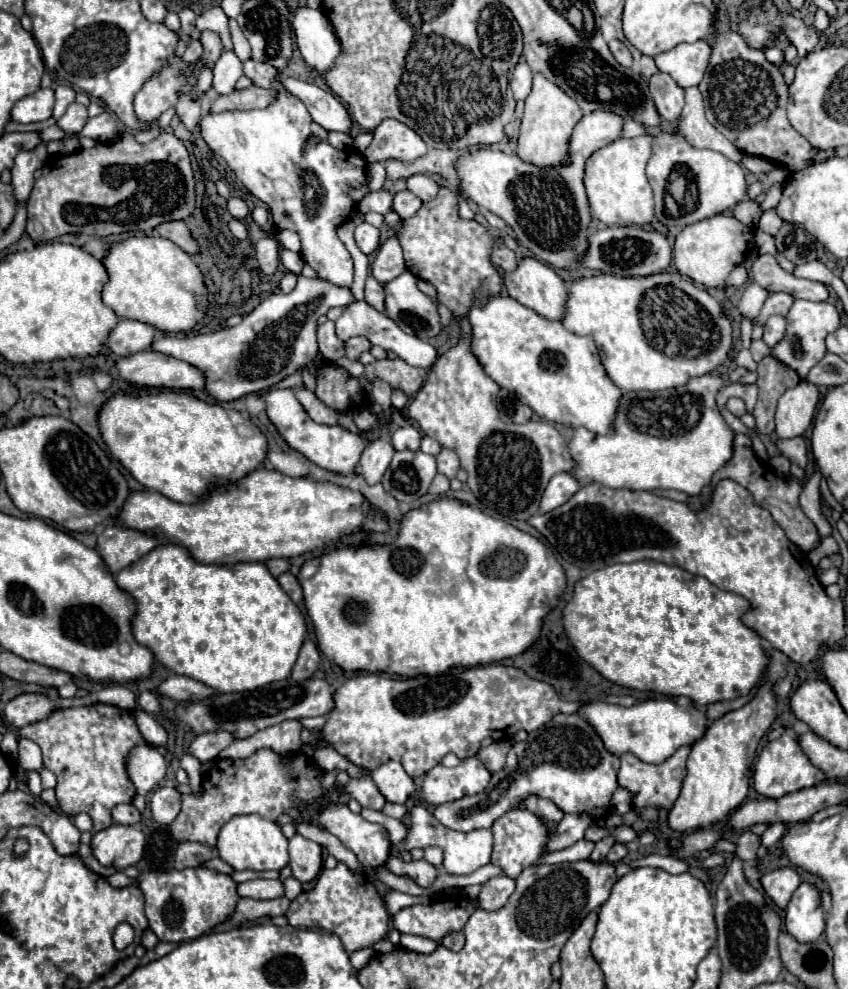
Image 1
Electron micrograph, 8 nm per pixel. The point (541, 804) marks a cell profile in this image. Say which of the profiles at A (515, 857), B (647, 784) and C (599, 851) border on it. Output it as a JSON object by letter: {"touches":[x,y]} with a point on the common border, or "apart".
{"A":{"touches":[534,813]},"B":"apart","C":"apart"}

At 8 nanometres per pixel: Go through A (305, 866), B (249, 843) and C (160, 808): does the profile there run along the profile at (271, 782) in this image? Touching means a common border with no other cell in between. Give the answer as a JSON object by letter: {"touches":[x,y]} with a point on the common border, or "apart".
{"A":"apart","B":{"touches":[242,814]},"C":{"touches":[179,811]}}

